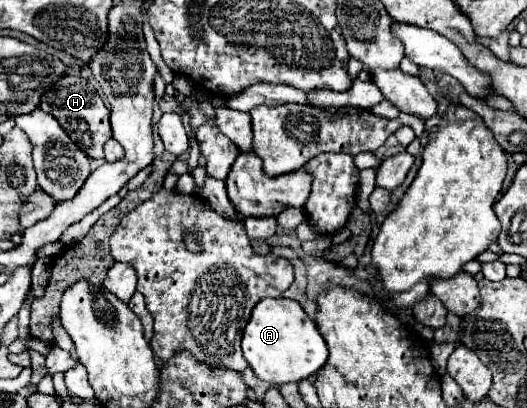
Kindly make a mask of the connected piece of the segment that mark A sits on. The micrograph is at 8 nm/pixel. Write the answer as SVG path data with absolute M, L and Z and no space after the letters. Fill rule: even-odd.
M264 298L254 306L250 322L244 328L242 352L244 352L246 362L254 370L254 374L260 380L276 384L276 386L282 386L288 382L300 382L300 380L312 376L314 372L318 372L328 360L328 346L326 346L322 334L318 332L316 324L310 320L310 316L304 312L304 308L296 300L288 300L288 298Z

